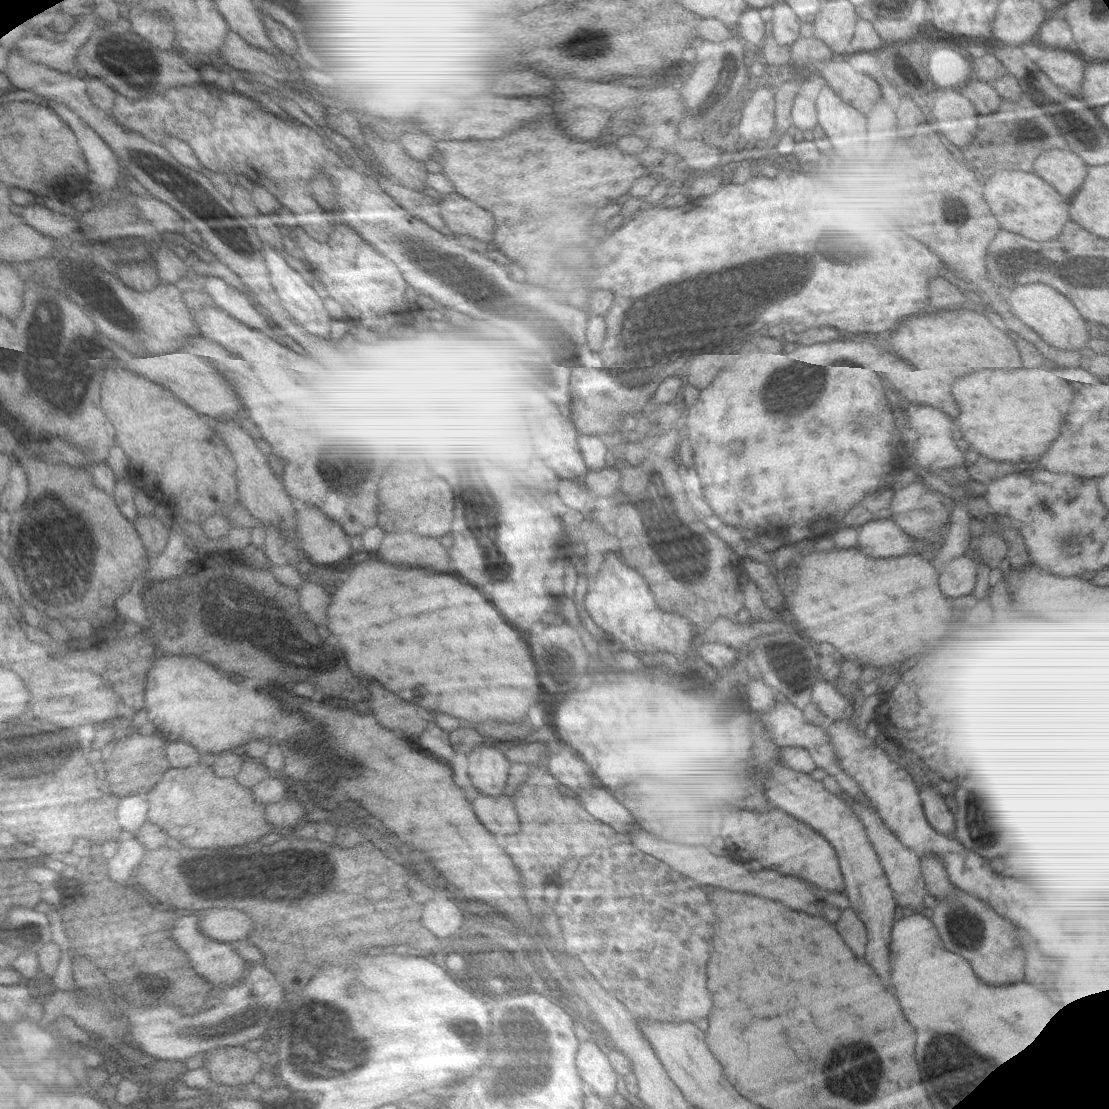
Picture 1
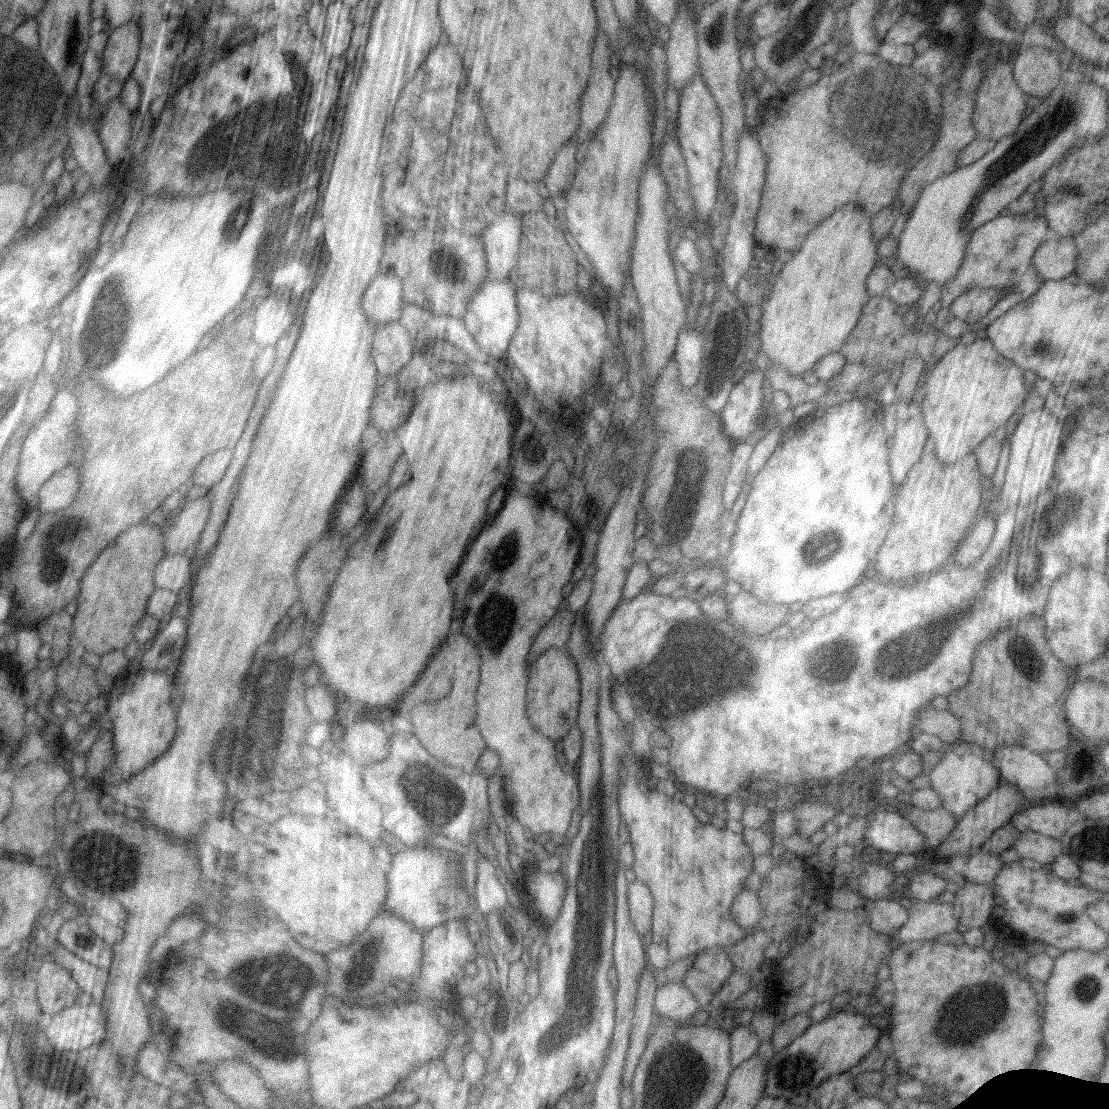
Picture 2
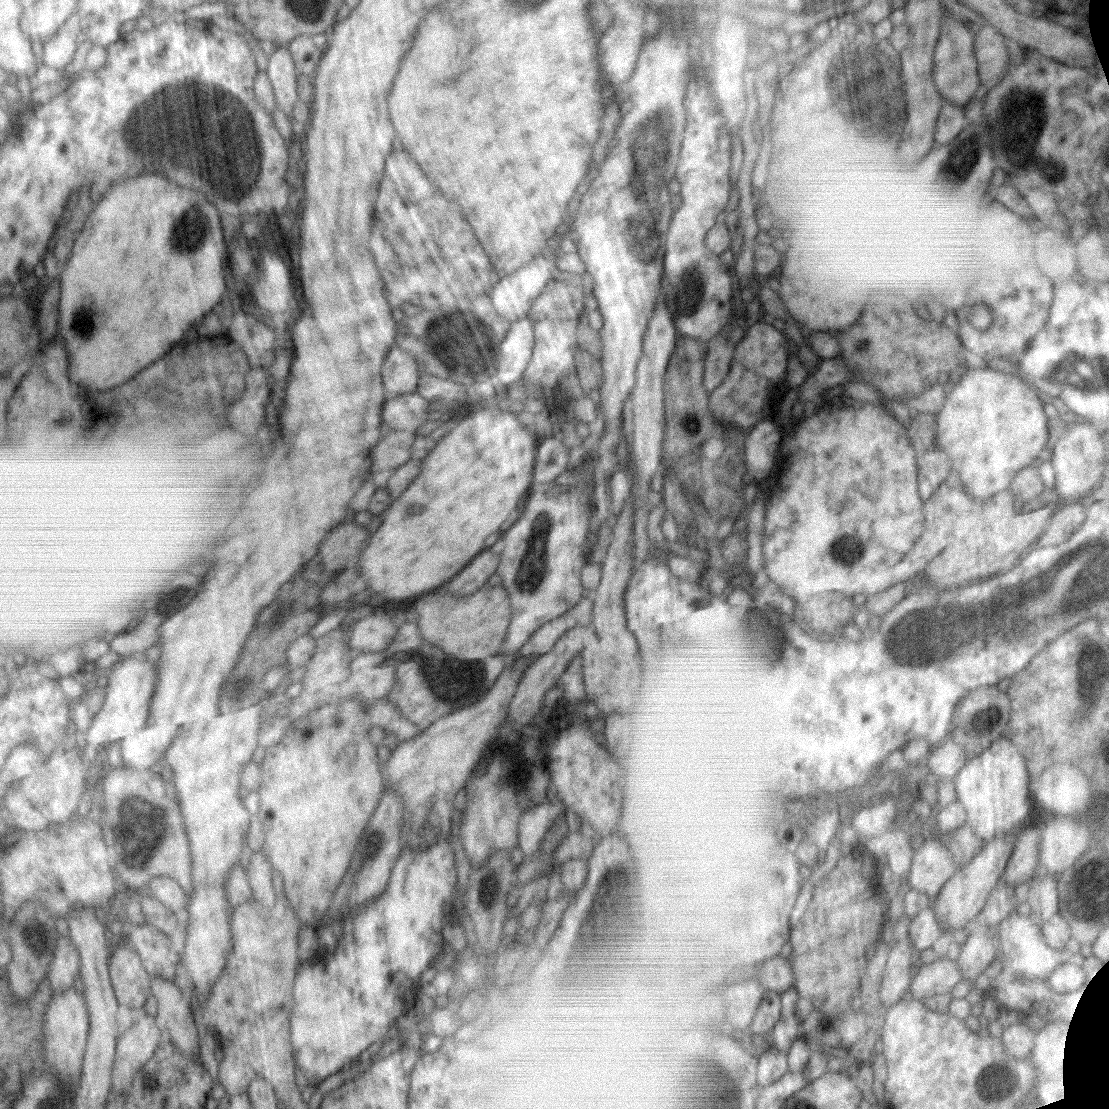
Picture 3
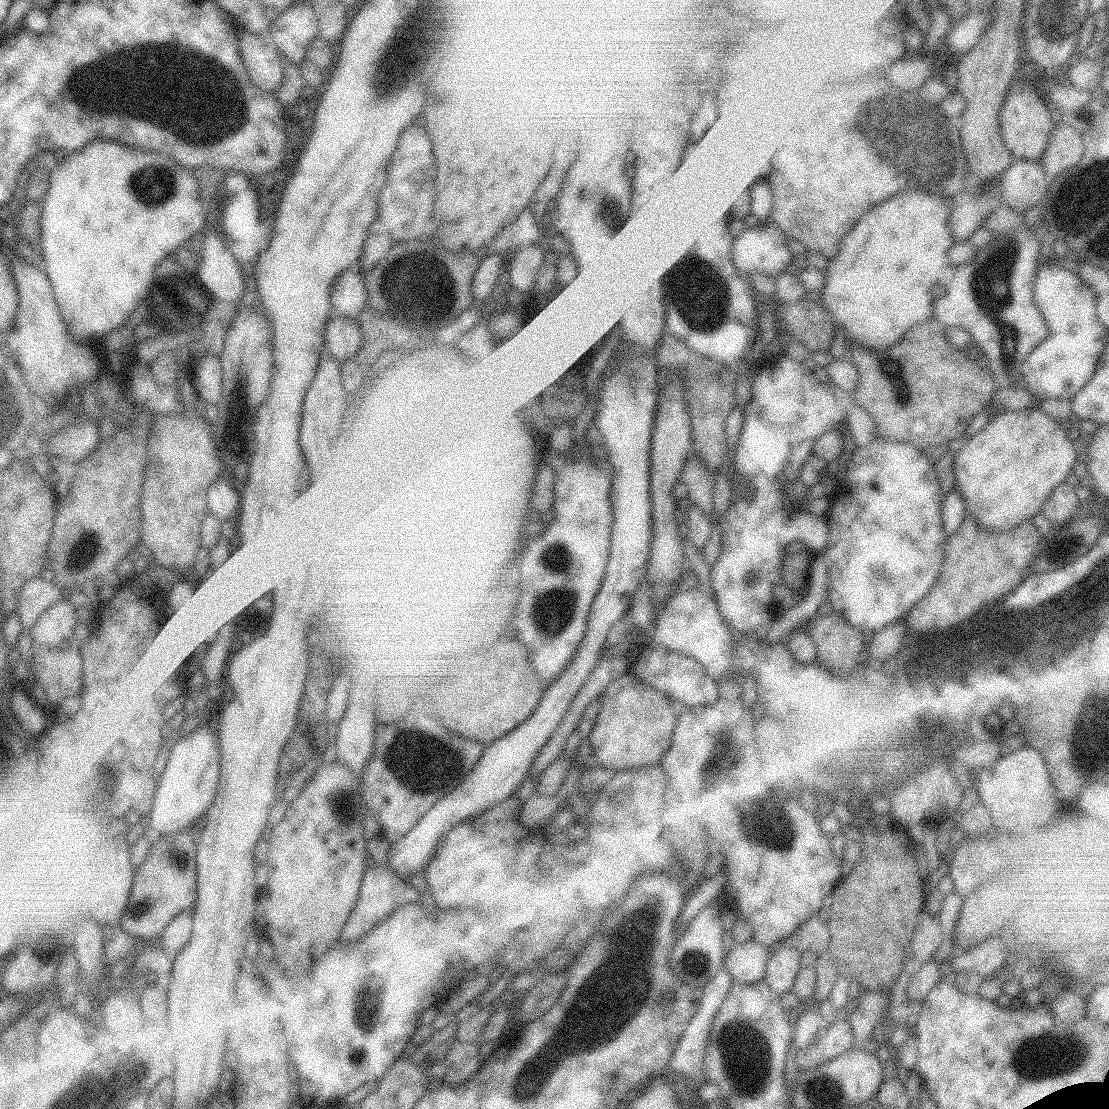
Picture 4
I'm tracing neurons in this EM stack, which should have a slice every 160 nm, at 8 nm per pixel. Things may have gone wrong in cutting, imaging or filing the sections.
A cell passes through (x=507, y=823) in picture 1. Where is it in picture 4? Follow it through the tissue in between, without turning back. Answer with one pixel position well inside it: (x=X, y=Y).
(x=349, y=295)

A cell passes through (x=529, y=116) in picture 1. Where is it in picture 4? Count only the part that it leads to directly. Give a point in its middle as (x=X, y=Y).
(x=783, y=967)

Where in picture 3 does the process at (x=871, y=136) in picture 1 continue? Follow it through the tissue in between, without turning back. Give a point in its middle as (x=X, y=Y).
(x=1066, y=791)

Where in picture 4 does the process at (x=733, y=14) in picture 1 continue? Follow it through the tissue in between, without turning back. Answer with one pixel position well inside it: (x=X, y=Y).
(x=987, y=959)

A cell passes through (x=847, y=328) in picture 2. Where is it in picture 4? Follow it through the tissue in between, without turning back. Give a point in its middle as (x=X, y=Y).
(x=880, y=289)

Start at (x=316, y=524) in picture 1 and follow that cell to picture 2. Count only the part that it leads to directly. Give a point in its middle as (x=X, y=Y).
(x=368, y=743)

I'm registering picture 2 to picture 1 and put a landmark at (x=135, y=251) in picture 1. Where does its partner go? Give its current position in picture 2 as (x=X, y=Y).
(x=407, y=1045)

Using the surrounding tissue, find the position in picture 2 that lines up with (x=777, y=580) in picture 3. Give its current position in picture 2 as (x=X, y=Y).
(x=754, y=589)

